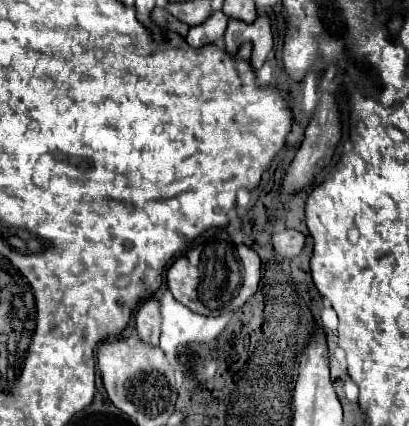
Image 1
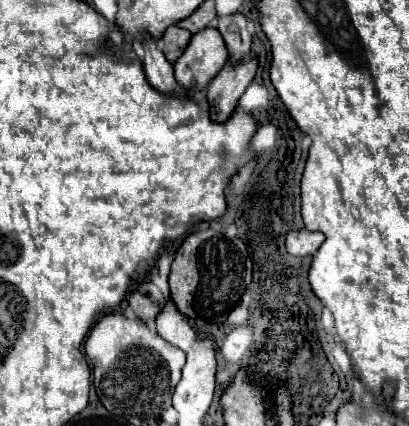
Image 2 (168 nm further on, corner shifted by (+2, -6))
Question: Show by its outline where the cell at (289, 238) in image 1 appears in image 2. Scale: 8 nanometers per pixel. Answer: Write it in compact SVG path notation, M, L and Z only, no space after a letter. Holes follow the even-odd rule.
M292 230L286 238L286 248L292 256L312 256L322 246L322 232L310 232L310 230Z

